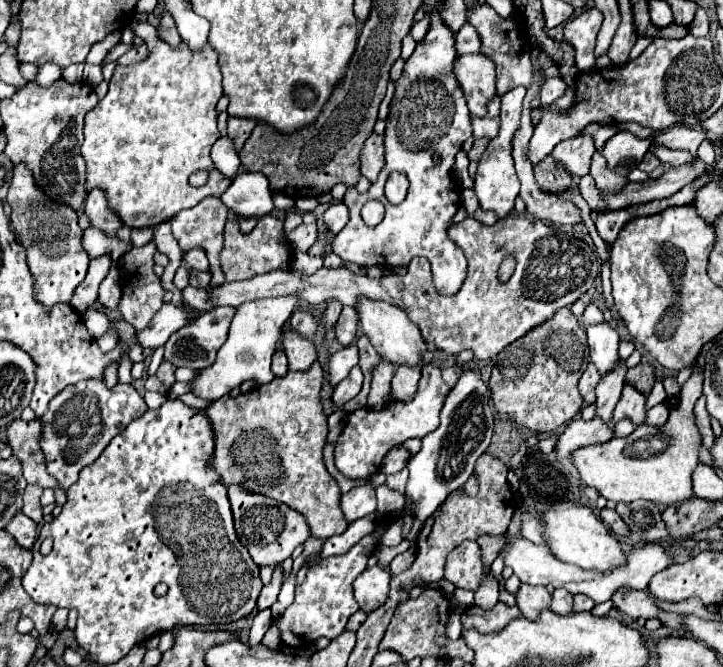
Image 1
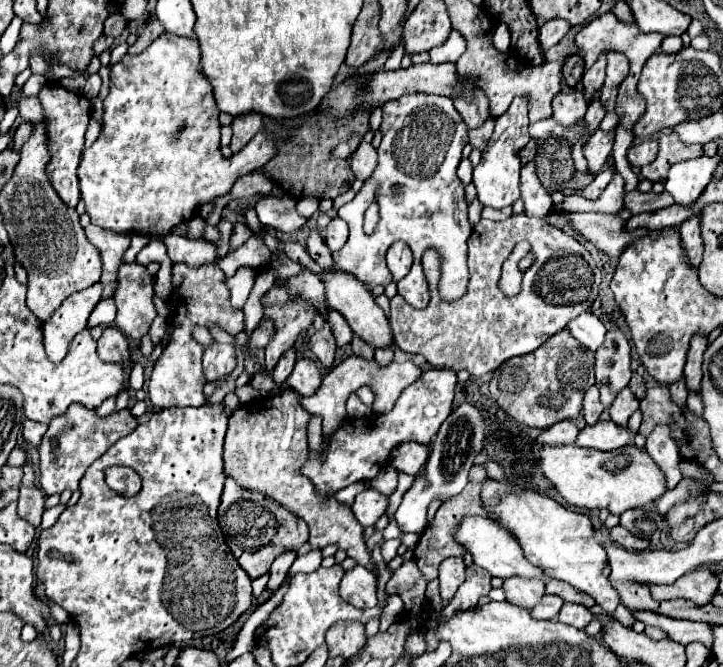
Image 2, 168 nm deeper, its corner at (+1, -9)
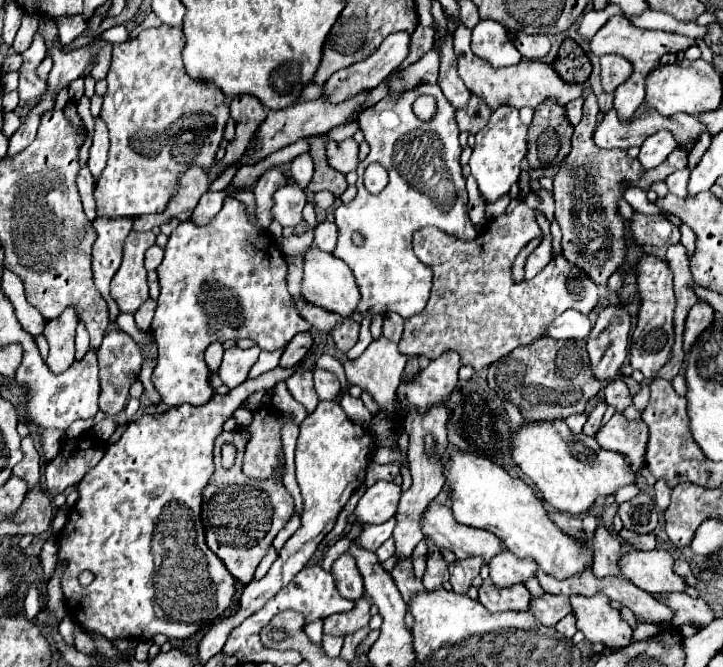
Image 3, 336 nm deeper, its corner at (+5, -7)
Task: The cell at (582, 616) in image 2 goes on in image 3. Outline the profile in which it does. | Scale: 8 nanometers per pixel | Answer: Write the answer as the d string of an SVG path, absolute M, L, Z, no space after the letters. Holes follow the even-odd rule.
M569 613L569 615L565 615L565 617L555 625L555 629L557 629L559 633L563 633L565 637L571 639L571 637L575 635L575 631L577 631L575 623L577 623L577 619L573 619L573 613Z

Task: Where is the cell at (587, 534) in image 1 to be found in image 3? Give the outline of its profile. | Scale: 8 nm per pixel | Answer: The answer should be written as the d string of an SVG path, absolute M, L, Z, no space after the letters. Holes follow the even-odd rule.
M451 451L445 455L445 479L453 495L453 515L459 523L491 531L509 551L513 551L513 555L519 559L535 559L547 575L557 579L581 575L581 571L591 567L591 545L563 533L549 517L535 491L521 479L511 477L499 465L469 451Z

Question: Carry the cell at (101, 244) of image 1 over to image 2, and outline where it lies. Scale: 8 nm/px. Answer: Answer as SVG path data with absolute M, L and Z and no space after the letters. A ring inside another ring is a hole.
M133 235L133 239L131 239L131 249L129 249L129 253L125 253L125 261L135 261L135 257L137 257L137 253L145 247L145 245L149 245L149 237L139 237L139 235Z

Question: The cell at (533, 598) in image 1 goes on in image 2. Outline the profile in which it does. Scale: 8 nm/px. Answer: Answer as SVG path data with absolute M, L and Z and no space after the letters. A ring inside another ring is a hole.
M509 577L503 581L505 597L511 605L531 609L545 593L545 583L541 579L523 579L523 577Z

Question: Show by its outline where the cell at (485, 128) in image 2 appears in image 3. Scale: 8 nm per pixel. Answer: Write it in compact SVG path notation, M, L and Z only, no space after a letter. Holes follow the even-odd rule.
M471 95L467 107L457 111L459 129L475 135L477 131L481 131L481 127L485 127L485 123L489 121L489 115L491 115L491 109L479 97Z

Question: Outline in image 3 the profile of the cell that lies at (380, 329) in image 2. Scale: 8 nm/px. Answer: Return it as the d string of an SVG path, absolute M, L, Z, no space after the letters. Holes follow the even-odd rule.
M311 247L307 253L305 253L305 275L303 275L303 285L301 285L301 291L305 295L305 299L311 303L311 305L317 305L317 307L323 307L327 311L333 311L345 319L351 319L351 317L359 317L359 301L361 301L361 295L357 291L357 285L355 285L355 279L353 279L353 273L349 271L349 267L337 259L335 255L331 253L325 253L321 251L319 247Z

